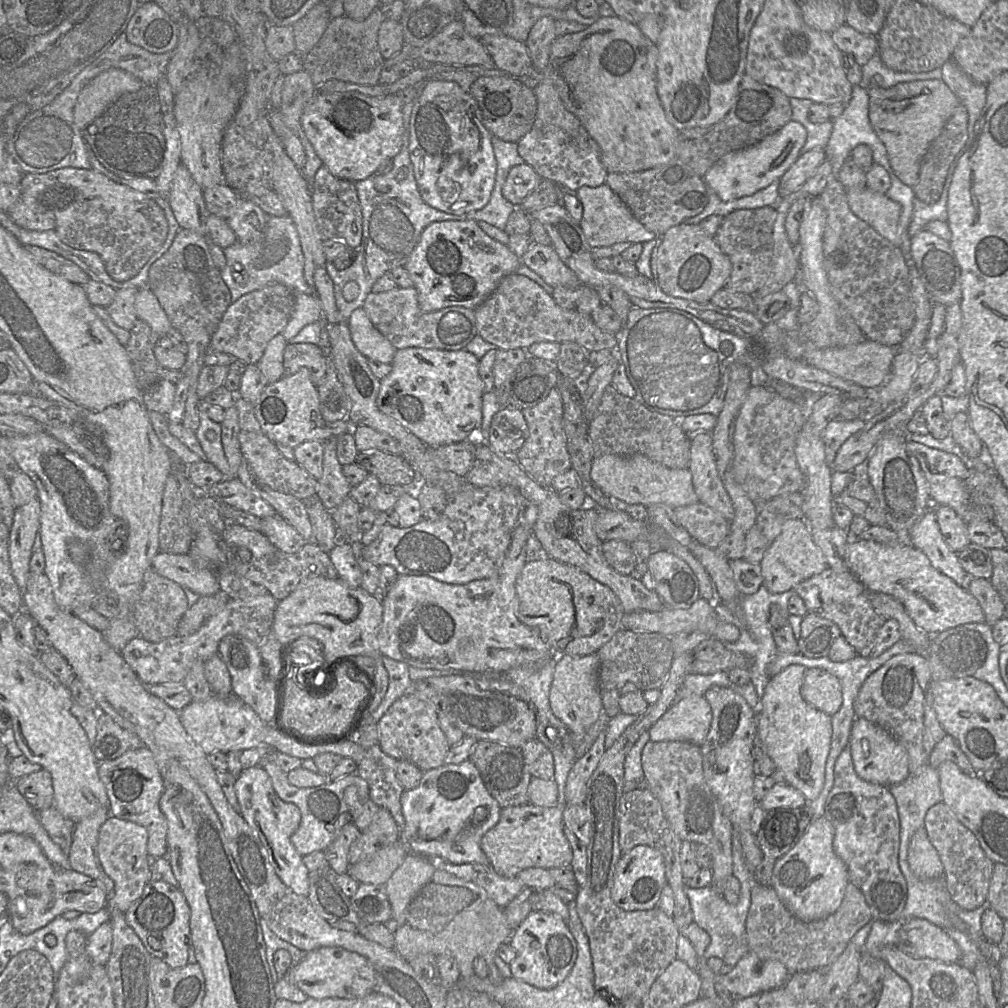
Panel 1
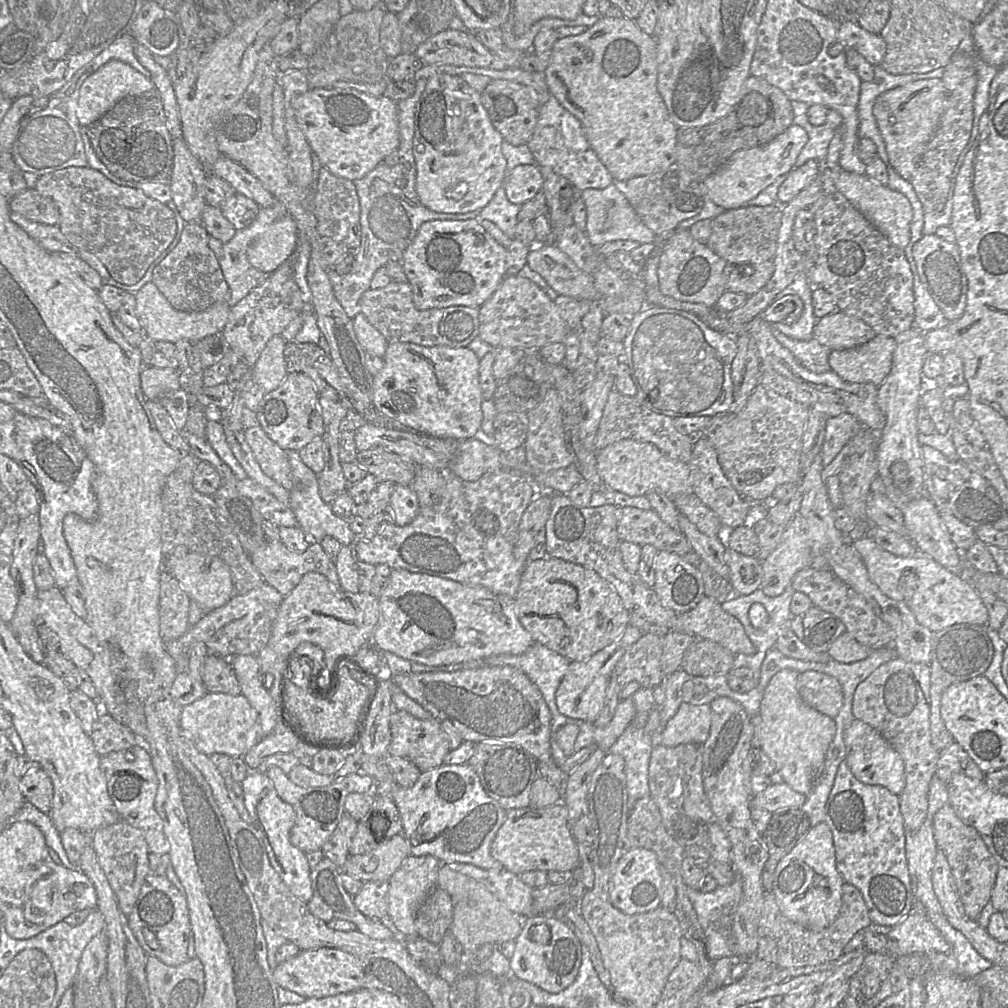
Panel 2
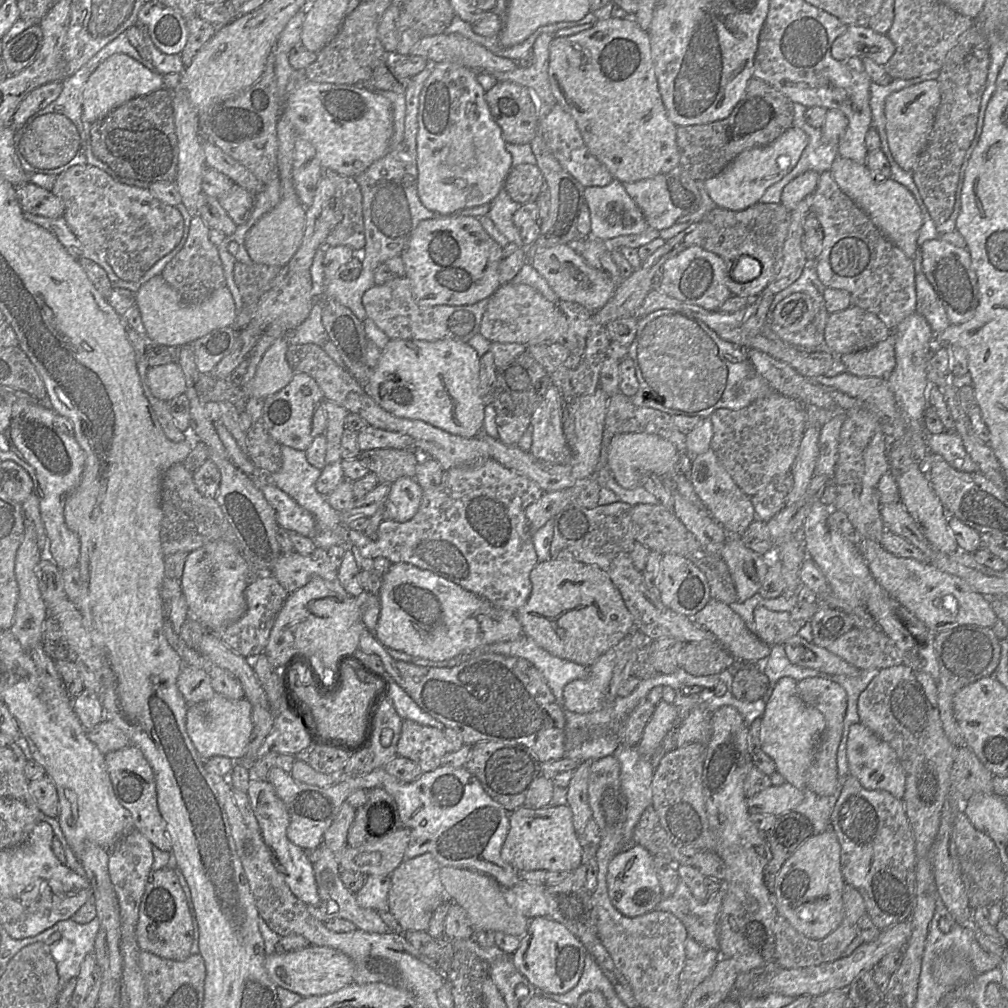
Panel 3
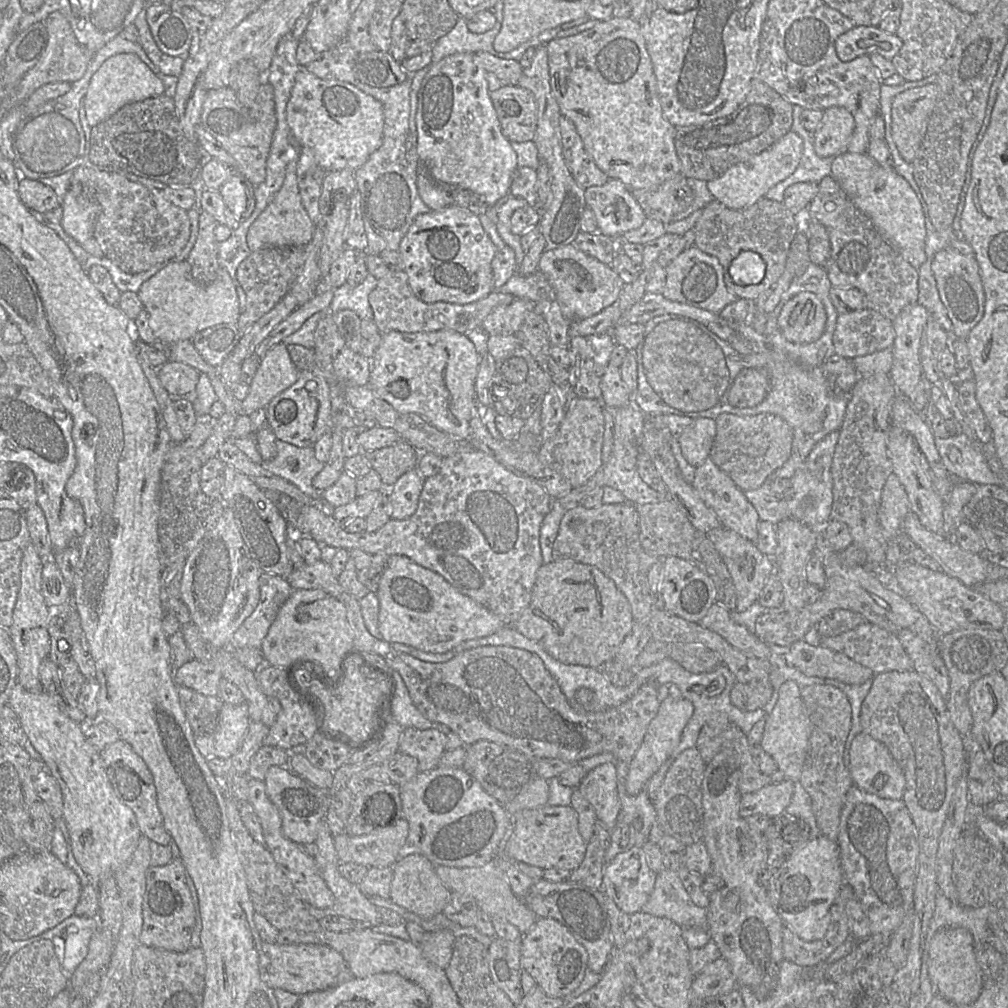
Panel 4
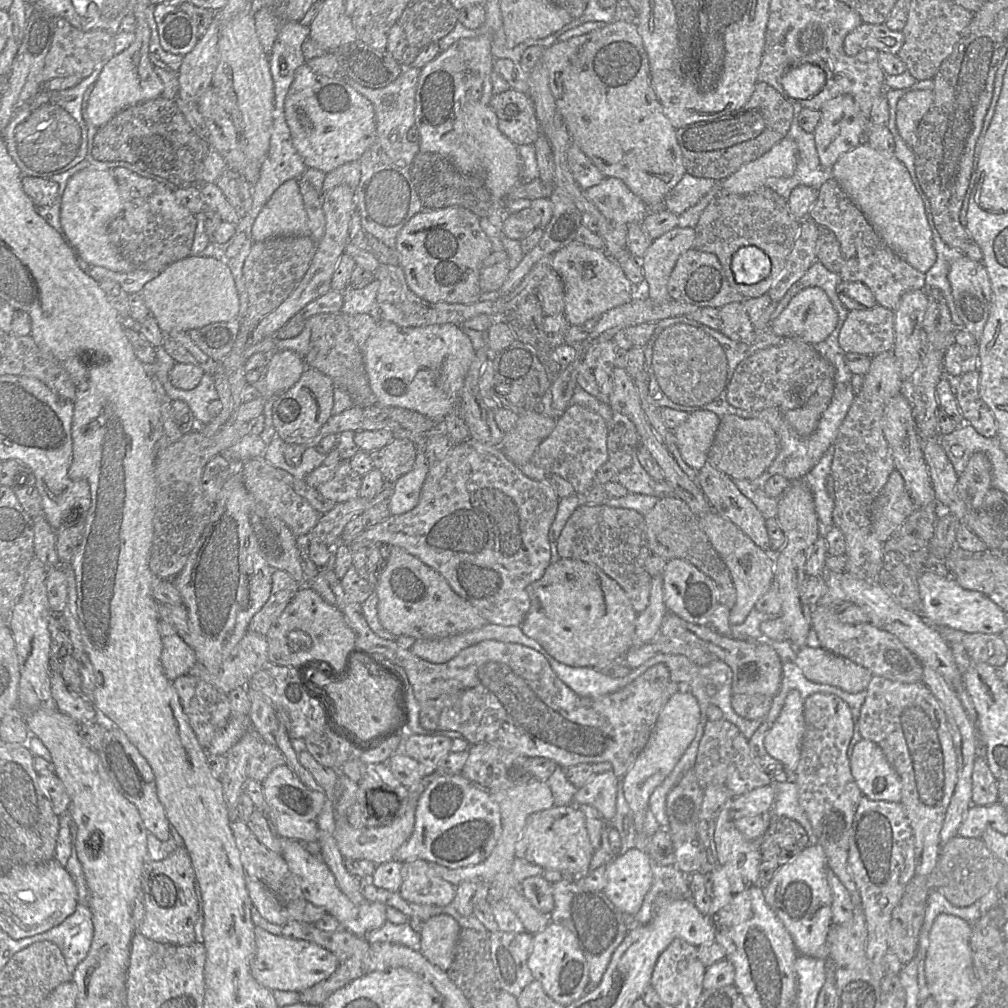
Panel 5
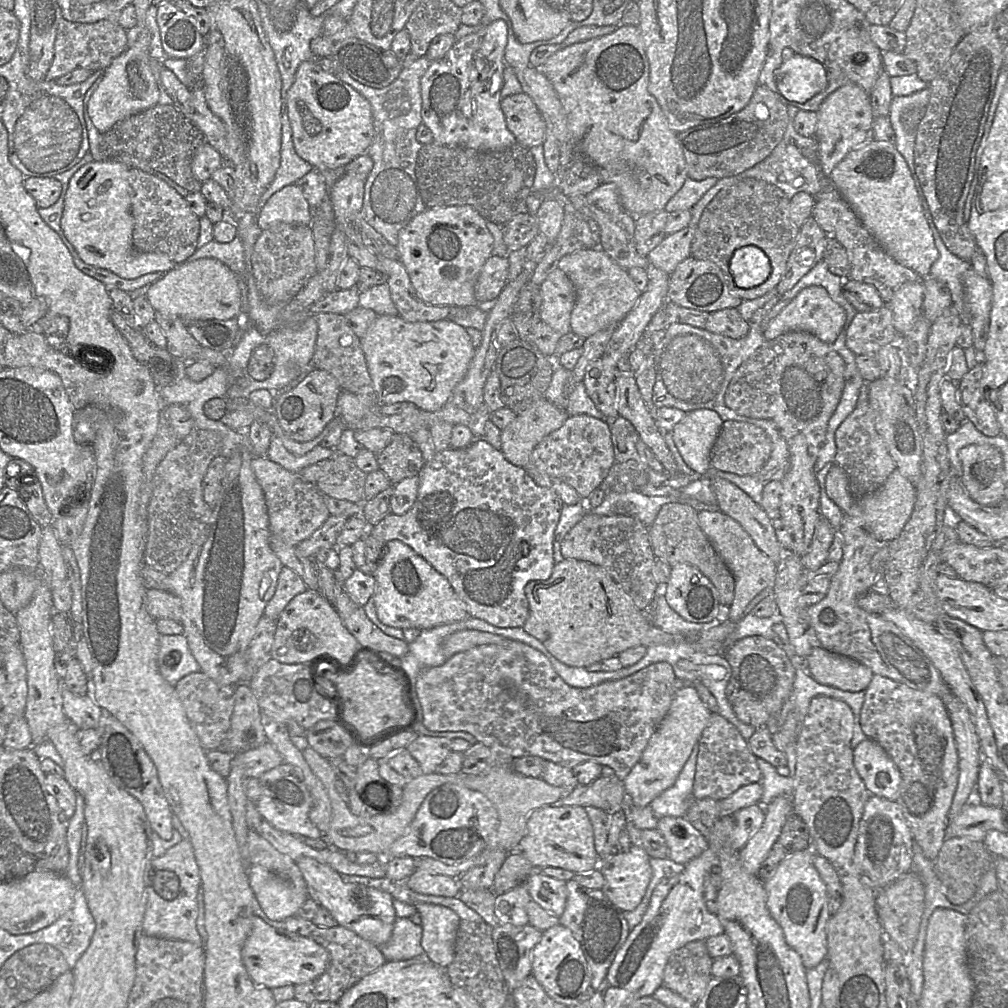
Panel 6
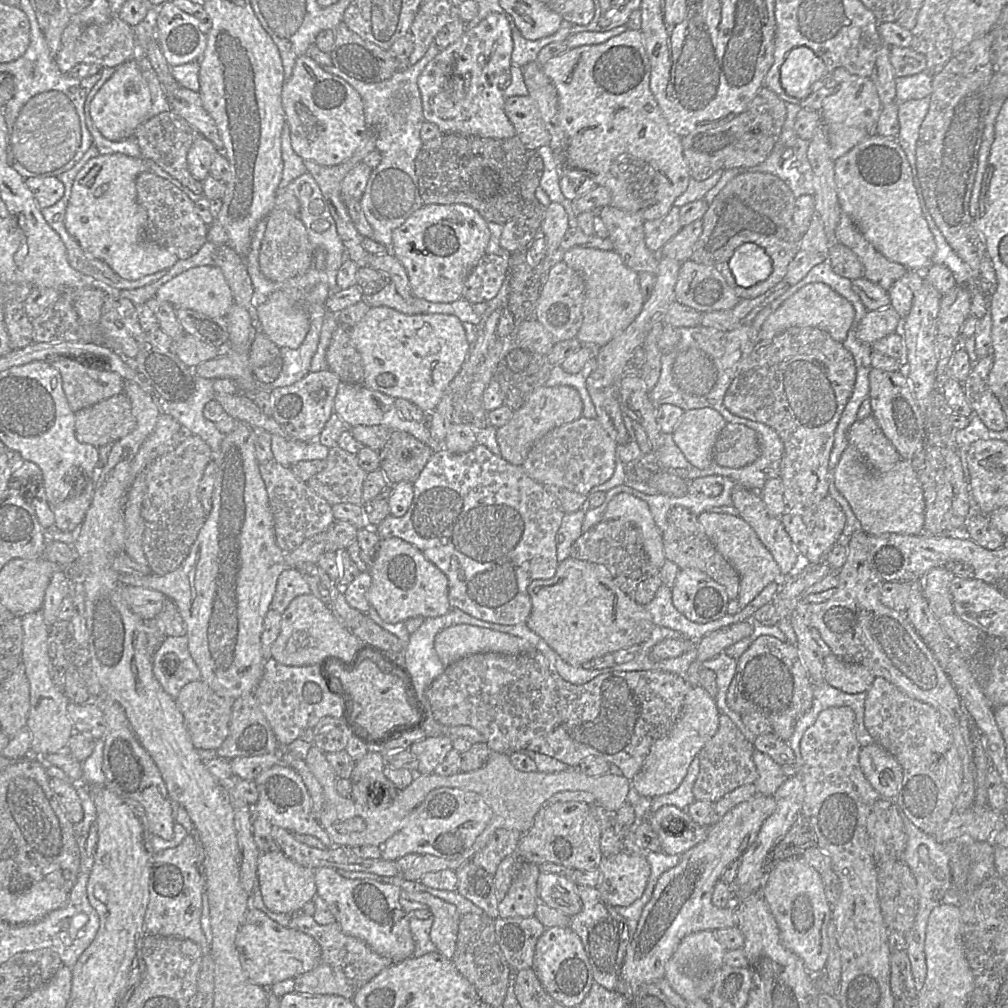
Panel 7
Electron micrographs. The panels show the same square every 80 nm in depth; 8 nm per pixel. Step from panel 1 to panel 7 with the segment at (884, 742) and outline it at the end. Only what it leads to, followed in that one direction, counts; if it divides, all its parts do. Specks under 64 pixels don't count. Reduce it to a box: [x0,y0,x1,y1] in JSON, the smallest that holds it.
[859,743,903,800]

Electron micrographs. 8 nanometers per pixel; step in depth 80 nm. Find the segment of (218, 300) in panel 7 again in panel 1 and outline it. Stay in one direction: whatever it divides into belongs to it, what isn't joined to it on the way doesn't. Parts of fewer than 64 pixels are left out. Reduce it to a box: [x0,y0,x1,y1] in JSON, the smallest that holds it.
[135,285,172,337]

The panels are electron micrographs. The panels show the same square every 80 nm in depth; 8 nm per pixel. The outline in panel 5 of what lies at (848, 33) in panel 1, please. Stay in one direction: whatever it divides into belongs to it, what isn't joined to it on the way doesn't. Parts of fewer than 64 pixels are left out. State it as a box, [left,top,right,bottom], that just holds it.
[843,23,904,56]

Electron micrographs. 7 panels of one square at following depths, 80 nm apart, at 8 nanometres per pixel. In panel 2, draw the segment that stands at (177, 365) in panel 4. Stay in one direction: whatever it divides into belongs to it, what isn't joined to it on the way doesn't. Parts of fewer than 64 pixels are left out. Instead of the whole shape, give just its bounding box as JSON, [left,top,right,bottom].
[140,367,181,400]

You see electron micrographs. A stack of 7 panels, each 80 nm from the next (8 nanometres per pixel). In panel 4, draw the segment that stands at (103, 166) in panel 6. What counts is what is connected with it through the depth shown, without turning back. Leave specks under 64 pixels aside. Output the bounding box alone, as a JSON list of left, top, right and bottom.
[62,184,105,257]

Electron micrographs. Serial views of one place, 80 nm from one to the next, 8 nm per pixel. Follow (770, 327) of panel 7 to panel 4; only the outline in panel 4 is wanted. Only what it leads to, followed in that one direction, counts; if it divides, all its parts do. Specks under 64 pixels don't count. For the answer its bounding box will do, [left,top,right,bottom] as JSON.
[777,291,827,343]

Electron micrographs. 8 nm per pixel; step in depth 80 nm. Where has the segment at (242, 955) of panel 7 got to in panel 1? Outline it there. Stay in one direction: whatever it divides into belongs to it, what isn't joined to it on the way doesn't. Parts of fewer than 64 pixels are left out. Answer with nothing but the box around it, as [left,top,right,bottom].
[285,946,376,1000]

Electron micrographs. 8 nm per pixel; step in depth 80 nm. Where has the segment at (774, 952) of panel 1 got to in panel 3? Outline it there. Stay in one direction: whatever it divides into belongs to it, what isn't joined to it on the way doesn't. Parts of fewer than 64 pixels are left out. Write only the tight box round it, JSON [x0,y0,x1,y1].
[773,884,866,969]

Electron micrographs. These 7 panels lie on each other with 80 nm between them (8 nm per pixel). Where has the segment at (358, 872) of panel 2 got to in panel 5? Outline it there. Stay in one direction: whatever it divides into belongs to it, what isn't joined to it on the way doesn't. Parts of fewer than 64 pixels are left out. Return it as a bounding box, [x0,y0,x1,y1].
[334,777,431,865]

